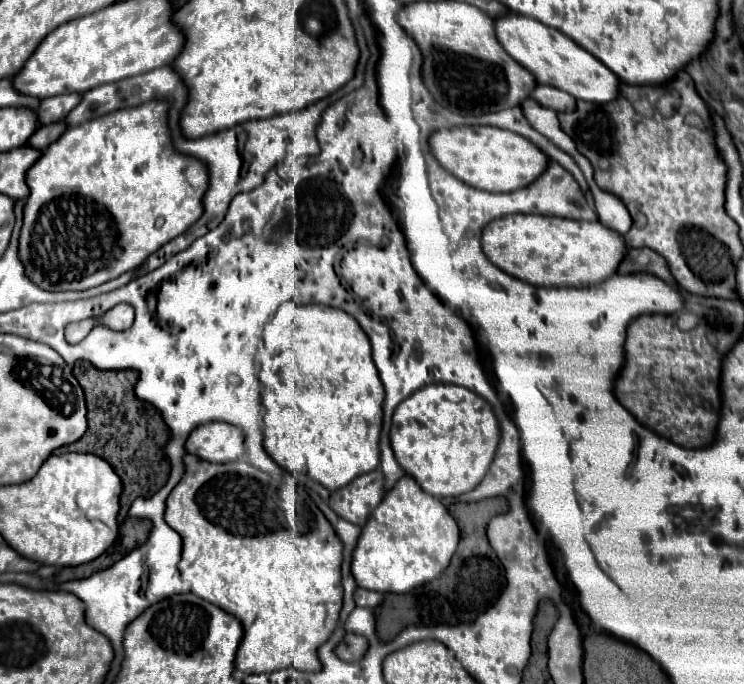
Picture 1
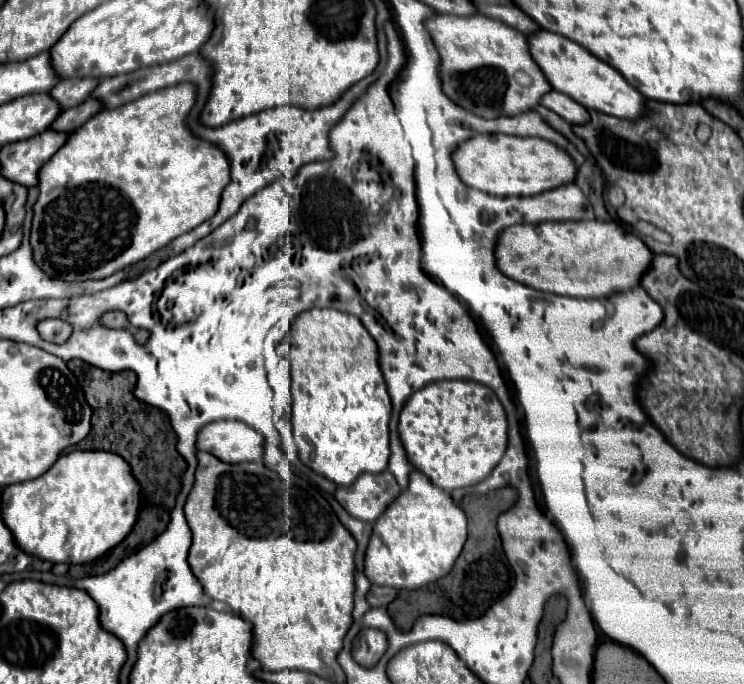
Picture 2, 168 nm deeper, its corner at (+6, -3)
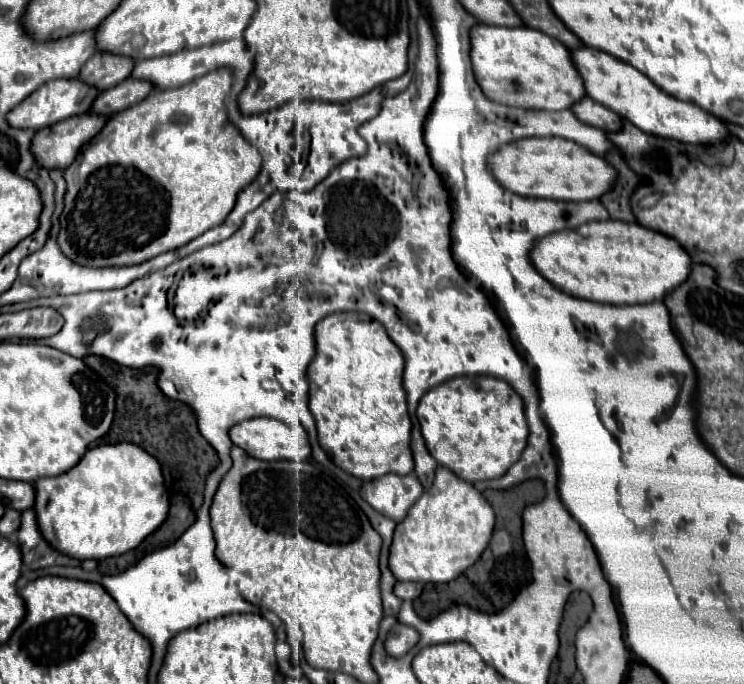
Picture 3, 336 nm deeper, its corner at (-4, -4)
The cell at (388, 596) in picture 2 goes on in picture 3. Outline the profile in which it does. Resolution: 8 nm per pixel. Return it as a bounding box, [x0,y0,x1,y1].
[394,582,424,600]

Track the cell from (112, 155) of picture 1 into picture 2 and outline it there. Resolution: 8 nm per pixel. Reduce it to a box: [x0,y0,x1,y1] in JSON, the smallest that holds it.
[30,83,230,281]

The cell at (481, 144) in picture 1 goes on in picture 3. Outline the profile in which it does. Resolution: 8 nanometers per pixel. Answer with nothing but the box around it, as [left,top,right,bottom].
[490,138,618,202]

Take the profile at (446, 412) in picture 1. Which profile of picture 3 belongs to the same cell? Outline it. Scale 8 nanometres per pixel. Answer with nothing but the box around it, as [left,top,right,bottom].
[418,376,528,482]

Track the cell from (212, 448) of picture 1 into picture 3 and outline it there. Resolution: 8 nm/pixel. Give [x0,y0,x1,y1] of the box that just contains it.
[230,418,312,462]

